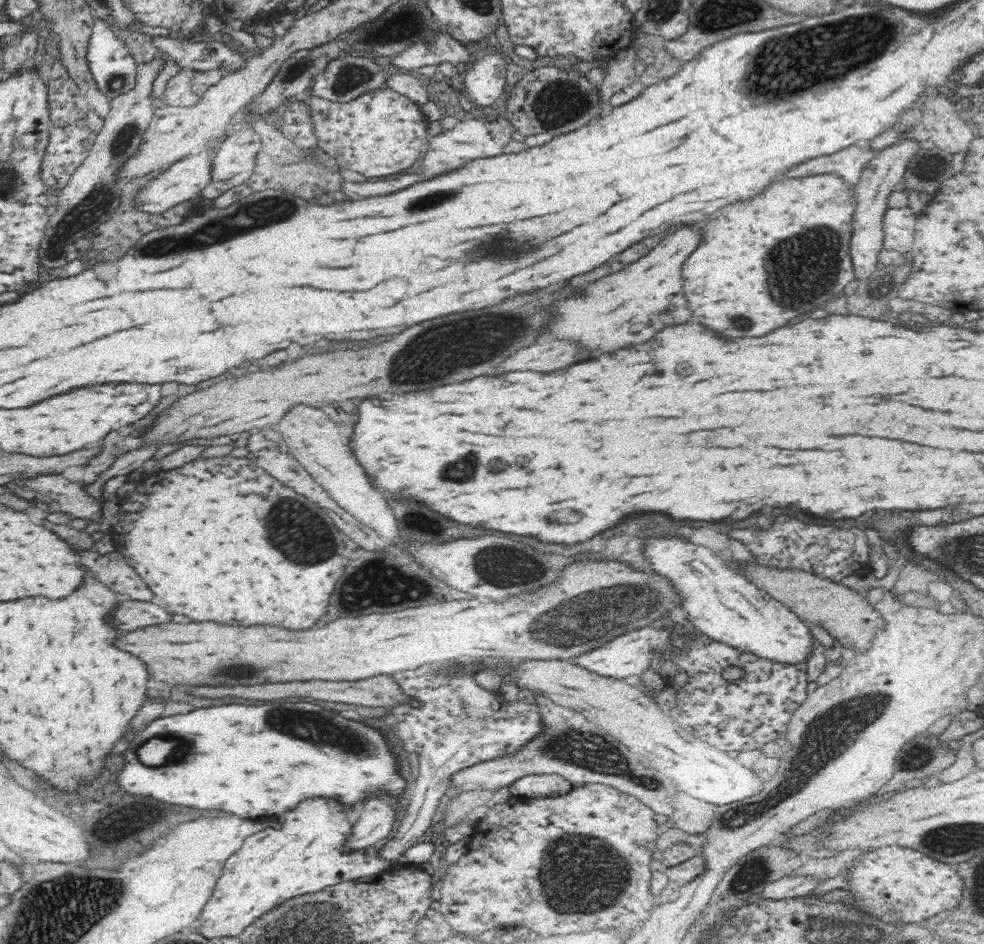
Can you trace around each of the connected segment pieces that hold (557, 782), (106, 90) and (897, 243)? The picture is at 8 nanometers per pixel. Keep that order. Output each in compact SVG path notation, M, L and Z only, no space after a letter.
M532 774L518 778L508 789L514 796L530 798L568 794L572 790L572 784L560 774Z
M100 18L95 19L89 41L87 59L98 88L108 99L120 96L134 86L138 64L130 55L130 51L124 45L122 39L117 35L116 30Z
M910 207L887 208L883 216L884 251L898 251L906 254L908 234L914 226L914 212Z

